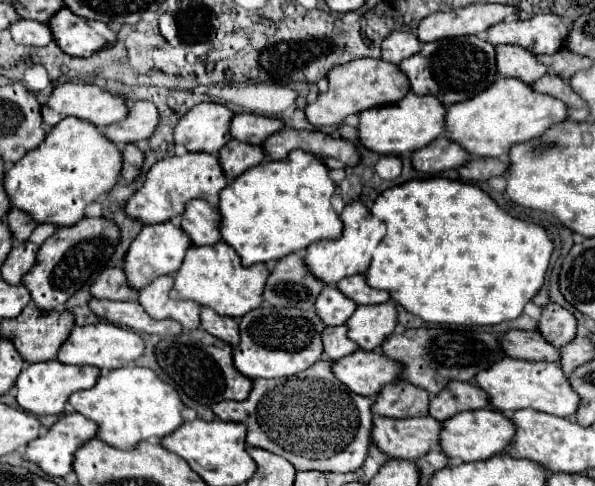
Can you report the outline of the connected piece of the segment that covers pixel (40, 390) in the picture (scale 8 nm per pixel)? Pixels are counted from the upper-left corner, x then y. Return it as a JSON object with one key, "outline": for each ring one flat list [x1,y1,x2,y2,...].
{"outline":[[48,360,48,362,38,362,38,364,28,364,18,380,16,380,16,400,18,404,36,414,36,416,42,416,42,414,62,414,68,398,72,392,78,392,78,390,86,390,86,388,92,388,96,384,100,376,100,370,96,368,88,368,88,366,72,366,72,364,60,364,58,360]]}

